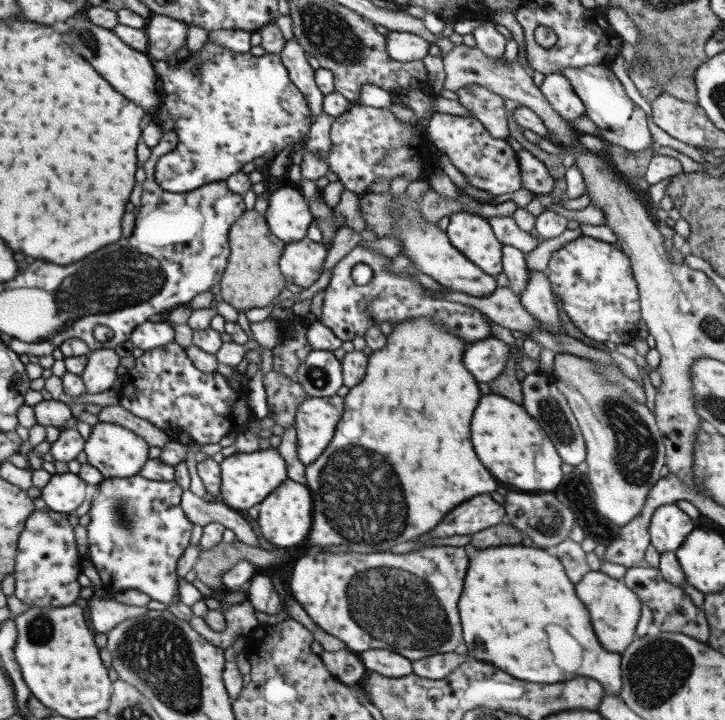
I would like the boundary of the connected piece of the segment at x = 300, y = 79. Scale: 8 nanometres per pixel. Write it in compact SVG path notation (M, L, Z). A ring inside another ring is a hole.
M288 39L279 55L282 64L289 72L290 80L306 98L308 108L310 108L310 116L315 121L323 113L323 95L314 80L315 70L310 67L304 53L305 50L298 44L298 41Z

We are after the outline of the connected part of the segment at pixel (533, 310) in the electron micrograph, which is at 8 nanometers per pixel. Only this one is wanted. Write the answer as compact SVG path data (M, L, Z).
M534 270L529 274L528 282L519 296L522 306L538 322L556 327L561 334L565 334L552 294L549 278L544 273Z

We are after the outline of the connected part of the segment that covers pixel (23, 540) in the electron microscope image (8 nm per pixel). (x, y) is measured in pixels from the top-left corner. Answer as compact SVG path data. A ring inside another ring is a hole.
M34 511L26 520L24 530L20 533L18 539L14 575L15 578L15 595L31 606L44 607L67 607L74 605L80 598L81 586L78 583L81 572L82 558L76 549L74 539L74 528L68 522L66 513L46 511Z

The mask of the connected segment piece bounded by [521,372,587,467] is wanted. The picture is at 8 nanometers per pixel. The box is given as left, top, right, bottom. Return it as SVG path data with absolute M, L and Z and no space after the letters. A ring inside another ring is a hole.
M543 372L527 374L521 382L521 389L523 392L523 403L521 405L528 410L528 414L532 418L536 418L536 422L544 428L544 432L548 432L548 436L556 444L560 458L566 464L572 464L574 467L584 463L587 455L585 440L566 397L557 389L555 377Z

